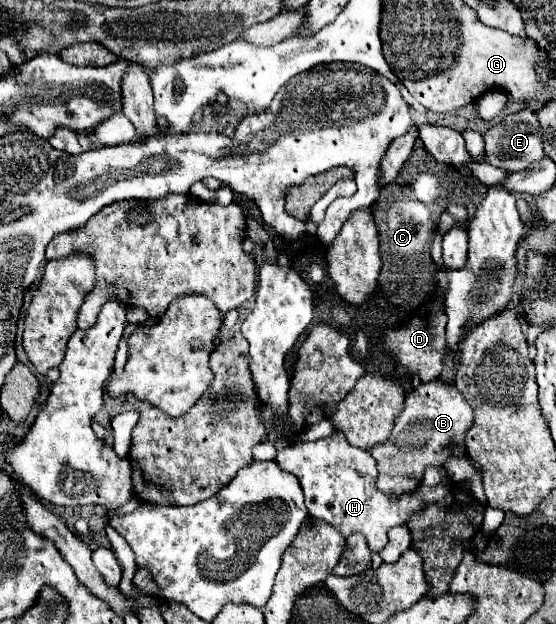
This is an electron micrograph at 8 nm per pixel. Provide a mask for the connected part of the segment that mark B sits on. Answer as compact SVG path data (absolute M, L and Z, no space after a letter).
M442 380L420 384L406 396L404 408L396 418L390 438L368 450L378 466L376 488L380 488L380 492L386 496L400 498L404 492L412 492L422 482L426 466L442 466L450 456L466 456L464 436L472 422L472 408L452 384Z

